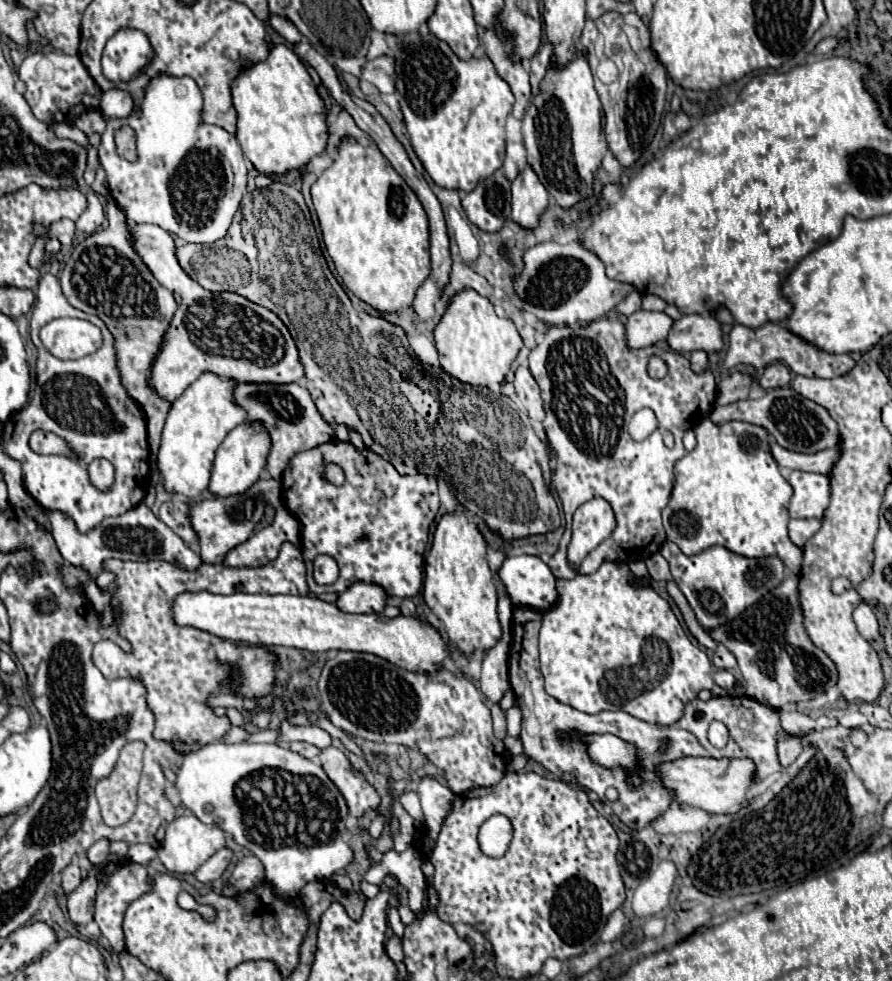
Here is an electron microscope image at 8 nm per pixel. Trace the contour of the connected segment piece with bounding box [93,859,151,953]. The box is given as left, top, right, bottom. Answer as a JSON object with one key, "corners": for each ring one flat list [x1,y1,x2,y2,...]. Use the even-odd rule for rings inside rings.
{"corners":[[123,861,119,865,119,869,111,875,107,875,101,883,99,883,99,889,97,889,97,899,95,899,95,923,99,925,101,933,107,937,107,941,111,943,111,947,117,951,117,953,123,953,125,951,125,937,123,937,123,929,121,929,121,923,123,923,123,915,125,915,125,909,129,907,131,901,139,899,143,893,151,891,151,883,149,883,149,869,147,865,139,865,139,863,133,863,133,861]]}

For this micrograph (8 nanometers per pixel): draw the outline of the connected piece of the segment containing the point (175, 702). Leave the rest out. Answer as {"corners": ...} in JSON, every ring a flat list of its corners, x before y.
{"corners":[[289,541,281,545,275,561,269,561,257,569,231,569,225,565,203,563,195,571,179,569,167,561,105,561,105,569,117,575,117,593,113,599,115,623,119,633,131,643,131,651,125,653,111,641,99,641,93,649,93,663,107,679,137,679,147,689,147,707,155,715,153,737,167,741,179,753,191,753,203,745,221,741,231,729,227,717,217,717,211,707,205,705,209,697,221,693,227,679,233,679,237,671,237,693,251,699,261,699,273,691,275,661,277,655,265,647,247,647,219,639,207,631,195,627,179,627,173,621,171,605,179,593,185,591,209,591,217,595,231,593,267,593,267,595,307,595,305,563,301,549]]}

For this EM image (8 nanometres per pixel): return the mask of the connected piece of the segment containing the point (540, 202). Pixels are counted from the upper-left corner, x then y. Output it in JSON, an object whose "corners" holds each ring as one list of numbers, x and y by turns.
{"corners":[[527,165,525,171,513,181,513,199,511,199,511,221,521,229,533,231,539,223,539,217,547,209,547,191]]}

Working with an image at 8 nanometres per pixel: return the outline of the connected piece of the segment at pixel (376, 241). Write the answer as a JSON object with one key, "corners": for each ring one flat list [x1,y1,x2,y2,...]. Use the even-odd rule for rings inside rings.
{"corners":[[345,139,339,147,339,157,315,181,315,185,311,187,311,195,321,223,327,253,333,259,333,265,345,287,377,311,395,313,407,309,413,303,417,289,431,275,429,223,417,195,391,167,391,163,379,153,377,145,371,143,363,147,357,141]]}

